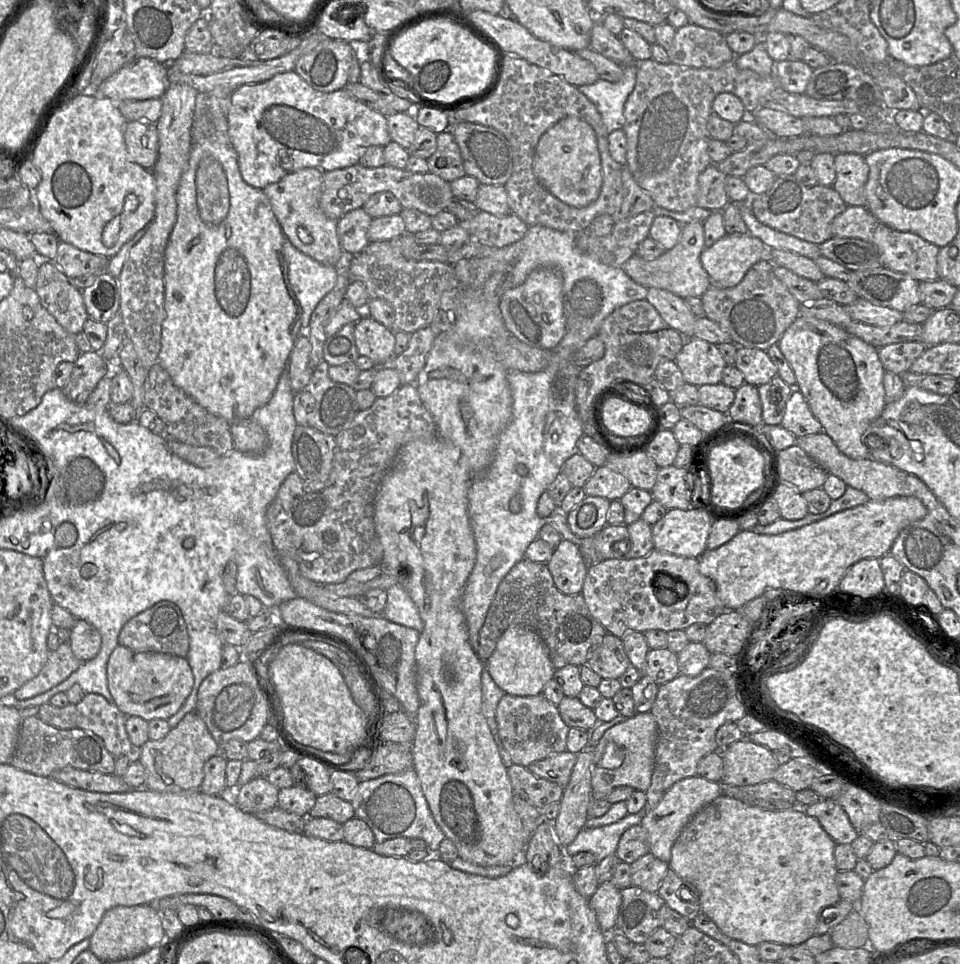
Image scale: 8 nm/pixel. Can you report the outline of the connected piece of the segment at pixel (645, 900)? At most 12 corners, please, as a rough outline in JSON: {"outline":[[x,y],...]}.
{"outline":[[620,890],[616,931],[644,944],[660,927],[657,892]]}

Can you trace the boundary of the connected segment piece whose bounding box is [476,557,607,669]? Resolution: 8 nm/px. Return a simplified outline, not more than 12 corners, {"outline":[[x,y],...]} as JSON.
{"outline":[[523,558],[479,631],[486,662],[511,625],[534,630],[555,669],[586,664],[607,633],[547,563]]}

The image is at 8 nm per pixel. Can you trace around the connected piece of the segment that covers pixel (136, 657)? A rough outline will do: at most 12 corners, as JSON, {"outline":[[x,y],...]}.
{"outline":[[117,645],[108,689],[126,716],[168,719],[192,691],[186,658]]}

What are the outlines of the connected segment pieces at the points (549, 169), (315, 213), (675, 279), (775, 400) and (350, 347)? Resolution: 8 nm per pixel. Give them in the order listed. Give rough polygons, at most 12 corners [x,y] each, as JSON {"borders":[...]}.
{"borders":[[[567,116],[539,139],[533,172],[553,196],[597,200],[594,129]],[[324,171],[262,190],[286,238],[316,261],[346,260],[338,221],[319,206]],[[703,222],[682,226],[671,250],[622,268],[646,288],[701,298]],[[778,375],[758,386],[762,421],[780,425],[790,386]],[[346,324],[325,340],[329,366],[354,363],[360,356],[355,324]]]}

